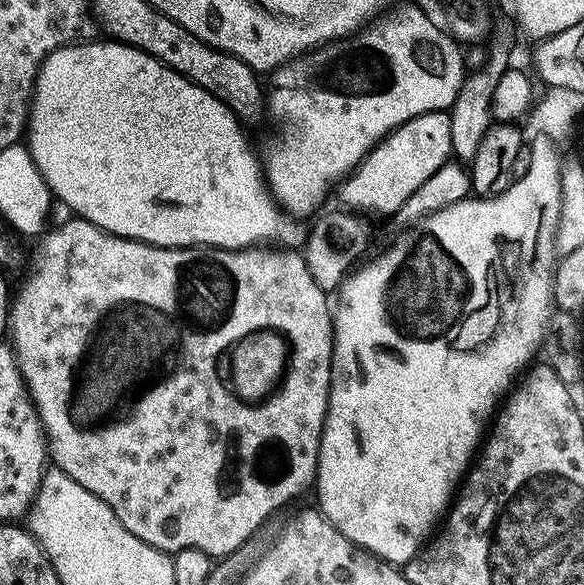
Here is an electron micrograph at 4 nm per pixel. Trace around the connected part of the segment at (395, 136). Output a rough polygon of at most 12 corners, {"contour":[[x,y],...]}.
{"contour":[[450,115],[408,120],[338,185],[391,217],[452,156]]}

